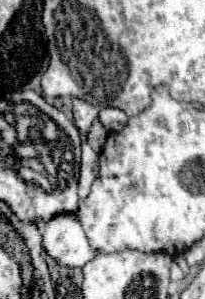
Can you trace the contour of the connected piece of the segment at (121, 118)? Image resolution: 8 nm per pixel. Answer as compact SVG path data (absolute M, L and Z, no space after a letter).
M109 106L109 108L103 108L99 112L99 120L101 120L101 124L105 126L107 132L117 132L127 124L127 114L121 112L119 108Z

